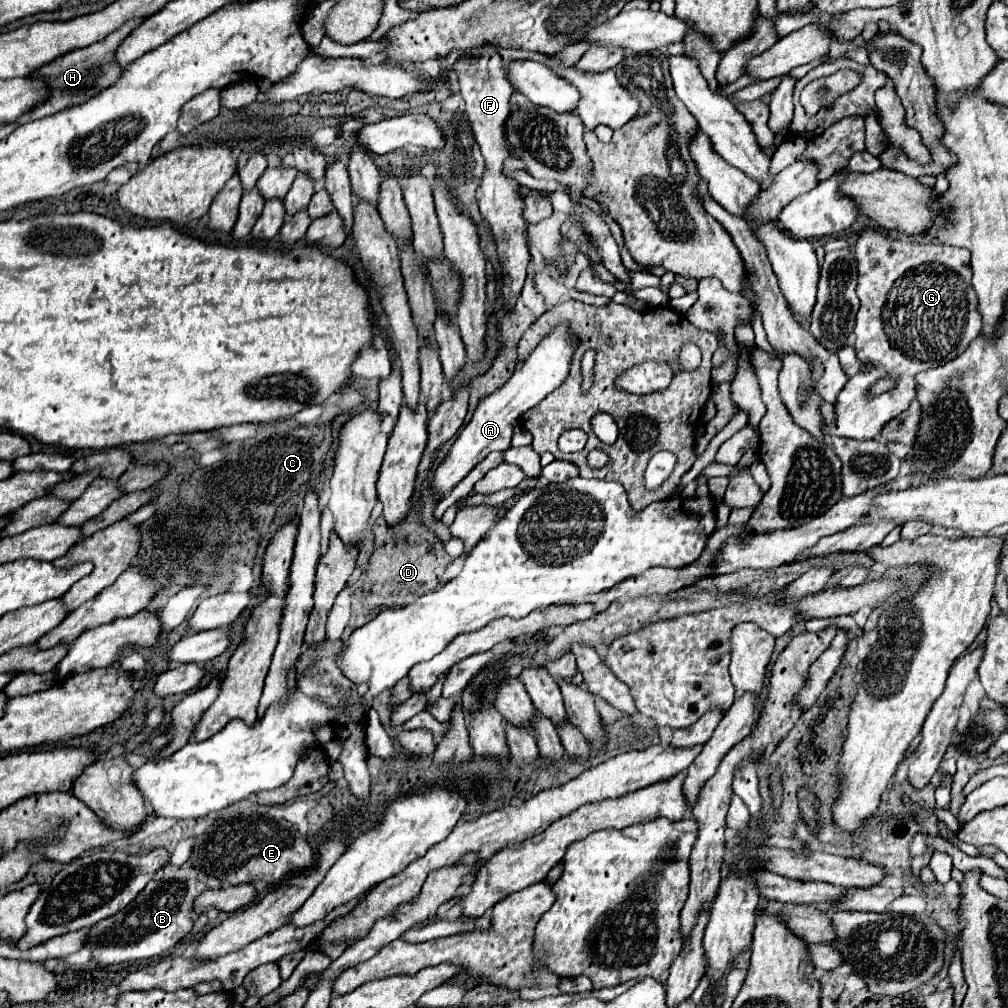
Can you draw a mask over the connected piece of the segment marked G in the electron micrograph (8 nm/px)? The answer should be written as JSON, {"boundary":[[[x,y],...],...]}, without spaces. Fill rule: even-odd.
{"boundary":[[[866,229],[866,231],[860,235],[858,243],[852,247],[852,251],[854,251],[854,257],[856,257],[856,261],[858,261],[858,287],[856,287],[856,293],[858,293],[858,299],[860,299],[860,311],[858,311],[858,315],[856,315],[856,327],[854,327],[856,337],[858,337],[858,339],[856,339],[856,351],[858,351],[858,357],[860,357],[862,361],[872,363],[872,369],[868,369],[866,373],[854,375],[854,377],[846,383],[846,387],[840,391],[840,395],[836,397],[836,403],[834,403],[834,417],[836,417],[836,419],[834,419],[832,425],[828,425],[828,423],[822,421],[822,433],[824,433],[824,435],[848,437],[848,439],[856,439],[856,441],[868,441],[868,439],[874,439],[890,419],[898,417],[898,415],[906,409],[906,405],[910,405],[910,401],[914,399],[914,377],[916,377],[916,373],[926,371],[926,369],[932,369],[932,367],[938,367],[938,365],[942,365],[942,363],[946,363],[946,361],[958,357],[958,355],[970,345],[970,341],[980,335],[982,317],[978,317],[978,309],[976,309],[978,301],[976,301],[974,287],[970,285],[970,253],[968,253],[966,249],[948,247],[948,245],[912,245],[912,243],[908,243],[908,241],[894,241],[890,235],[880,235],[880,233],[872,231],[872,229]],[[884,377],[890,379],[890,381],[894,383],[894,387],[888,389],[888,391],[884,391],[884,393],[880,393],[880,395],[872,395],[872,393],[870,393],[870,387],[872,387],[878,379],[884,379]]]}

